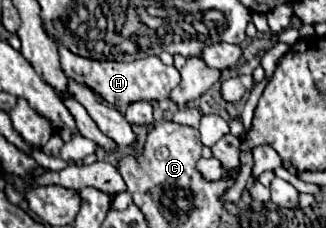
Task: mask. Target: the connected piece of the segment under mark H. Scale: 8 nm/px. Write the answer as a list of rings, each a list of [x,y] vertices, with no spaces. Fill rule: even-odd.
[[[58,47],[58,49],[60,49],[62,71],[68,77],[72,77],[72,79],[92,87],[108,105],[114,105],[114,107],[130,105],[134,101],[158,101],[158,99],[166,99],[170,95],[170,91],[180,81],[180,73],[176,71],[176,67],[164,65],[160,61],[160,57],[156,57],[156,55],[150,55],[150,57],[132,61],[132,63],[116,63],[116,61],[94,61],[94,59],[78,57],[78,55],[70,53],[64,47]]]

